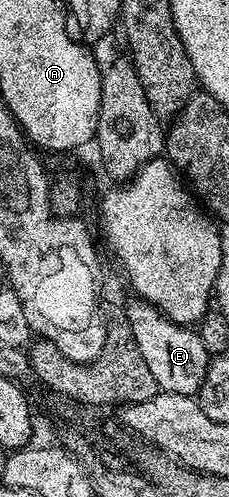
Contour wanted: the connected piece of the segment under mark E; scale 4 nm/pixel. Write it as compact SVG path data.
M145 300L134 301L133 305L128 305L126 309L133 331L132 341L136 344L136 350L142 355L142 359L146 359L146 367L150 367L150 375L154 375L157 390L196 397L206 379L210 360L209 351L203 345L199 332L195 328L172 321Z

